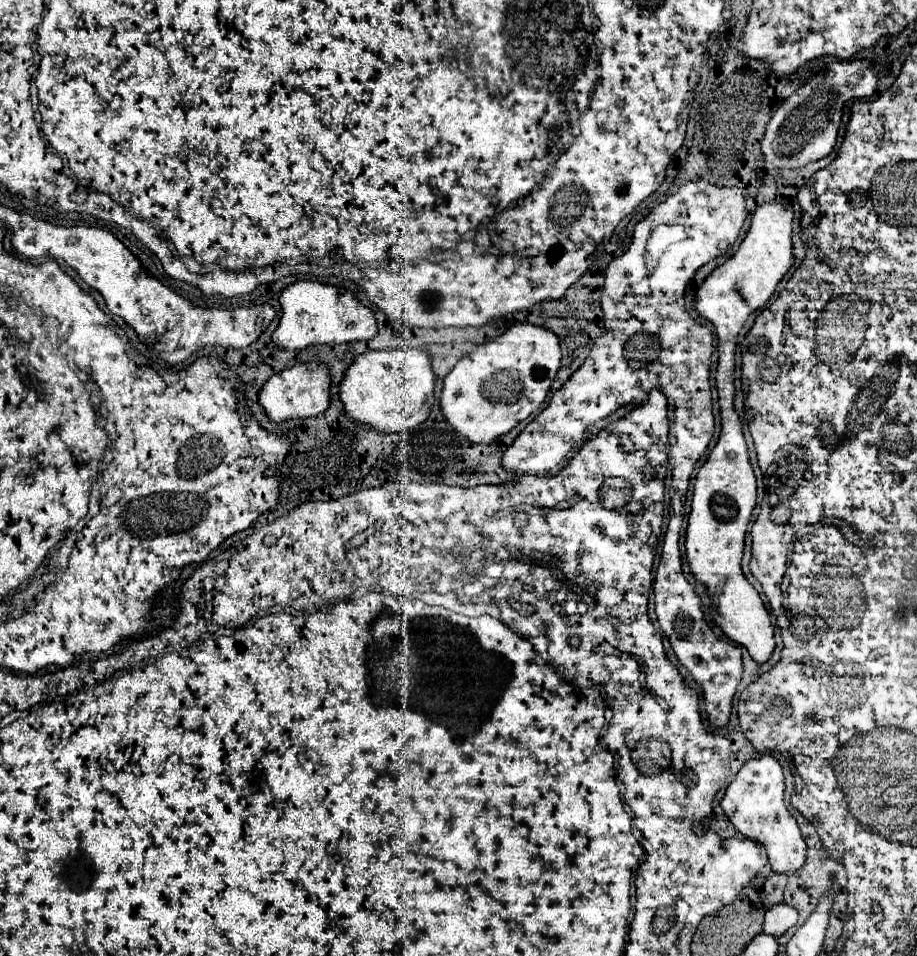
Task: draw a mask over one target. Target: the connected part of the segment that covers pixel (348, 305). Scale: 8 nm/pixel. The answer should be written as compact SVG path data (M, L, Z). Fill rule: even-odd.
M296 281L288 285L280 295L282 317L272 333L272 343L278 349L302 351L312 345L332 345L350 341L368 341L376 335L374 313L364 307L354 293L338 291L334 285L318 281Z

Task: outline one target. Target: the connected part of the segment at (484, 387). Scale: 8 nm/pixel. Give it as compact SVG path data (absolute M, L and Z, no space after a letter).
M514 323L504 335L476 347L444 377L440 411L446 423L470 443L492 443L546 399L560 367L558 337L532 323Z

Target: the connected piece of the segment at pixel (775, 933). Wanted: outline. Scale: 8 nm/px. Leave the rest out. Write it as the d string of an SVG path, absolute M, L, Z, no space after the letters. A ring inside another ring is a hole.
M774 905L766 911L764 917L764 933L772 937L780 937L790 927L796 927L798 923L798 911L790 905Z

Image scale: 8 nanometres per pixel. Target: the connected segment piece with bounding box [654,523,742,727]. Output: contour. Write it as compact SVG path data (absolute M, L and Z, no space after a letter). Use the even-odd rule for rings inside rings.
M668 523L664 547L662 547L662 559L660 559L660 565L656 571L656 581L654 581L656 615L658 615L660 629L670 639L670 645L674 649L678 661L686 667L686 671L692 675L692 679L702 687L708 723L712 727L724 727L730 719L732 699L734 699L736 687L742 679L740 647L720 641L708 629L708 625L704 621L700 599L694 593L692 583L682 573L682 557L680 557L680 549L678 549L680 527L682 527L682 523Z

